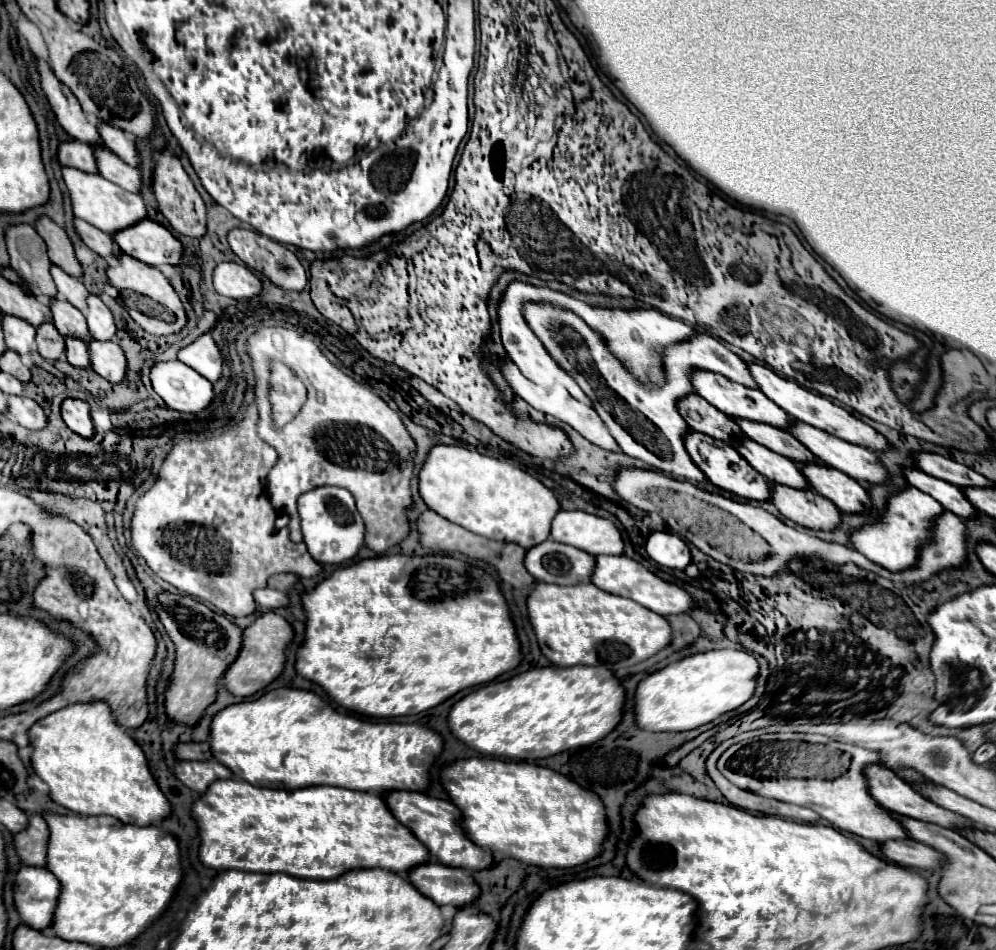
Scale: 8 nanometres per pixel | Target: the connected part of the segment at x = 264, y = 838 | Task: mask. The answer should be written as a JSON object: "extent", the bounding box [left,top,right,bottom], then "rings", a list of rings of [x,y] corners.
{"extent":[193,780,433,880],"rings":[[[217,780],[195,802],[193,816],[201,830],[201,862],[219,872],[283,872],[305,880],[335,880],[357,868],[383,868],[405,874],[407,870],[433,862],[427,846],[421,844],[415,834],[391,814],[385,800],[373,792],[353,792],[335,786],[279,790],[253,786],[245,780]]]}

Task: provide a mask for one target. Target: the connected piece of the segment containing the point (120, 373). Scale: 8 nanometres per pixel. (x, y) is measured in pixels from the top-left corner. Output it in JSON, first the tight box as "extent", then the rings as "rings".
{"extent":[89,340,127,384],"rings":[[[93,340],[93,342],[89,342],[89,352],[91,352],[93,370],[99,376],[103,376],[105,380],[109,380],[113,384],[121,384],[125,380],[127,358],[115,340],[111,340],[111,342]]]}

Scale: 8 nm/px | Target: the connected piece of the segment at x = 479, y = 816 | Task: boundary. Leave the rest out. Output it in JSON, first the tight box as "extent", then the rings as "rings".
{"extent":[441,758,609,868],"rings":[[[467,758],[445,766],[441,780],[451,802],[455,802],[463,814],[461,826],[465,828],[465,834],[499,858],[511,856],[519,862],[541,868],[573,868],[597,858],[603,850],[609,822],[601,798],[593,790],[579,786],[551,768],[497,758]]]}

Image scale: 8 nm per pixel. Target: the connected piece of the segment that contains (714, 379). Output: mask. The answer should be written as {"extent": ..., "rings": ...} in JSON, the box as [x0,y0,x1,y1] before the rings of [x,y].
{"extent":[693,372,795,430],"rings":[[[693,372],[693,380],[695,380],[695,388],[699,388],[697,394],[703,396],[707,402],[711,402],[721,412],[727,412],[729,416],[735,416],[741,420],[763,422],[763,424],[775,426],[779,430],[789,430],[795,422],[795,418],[789,416],[787,412],[783,412],[783,408],[779,408],[775,402],[767,400],[767,396],[763,396],[761,390],[751,390],[741,384],[731,384],[731,380],[727,380],[723,376],[715,376],[713,372]]]}

